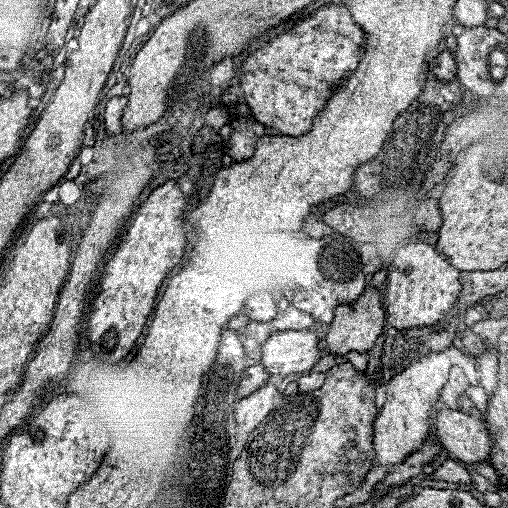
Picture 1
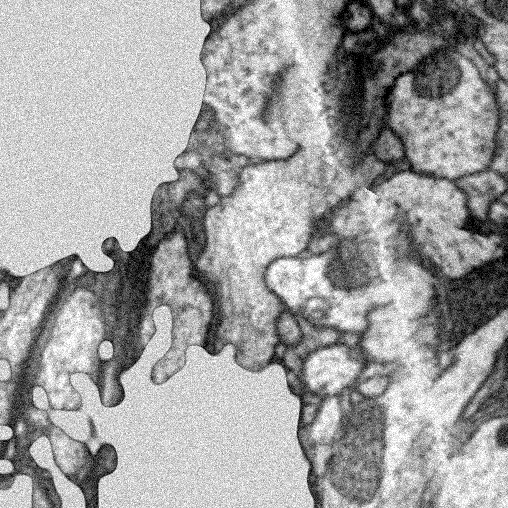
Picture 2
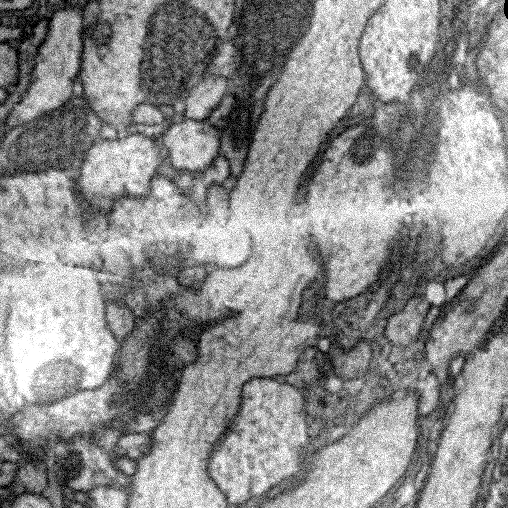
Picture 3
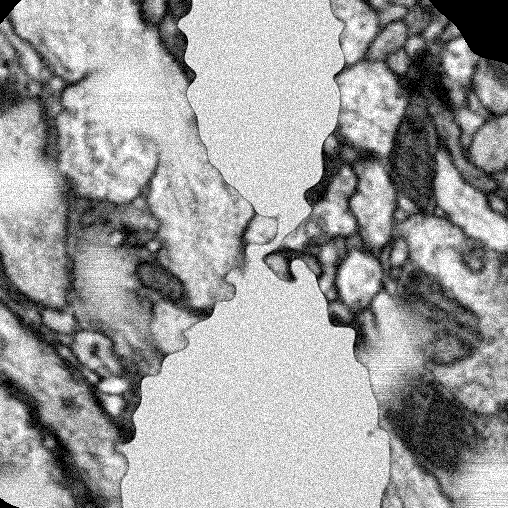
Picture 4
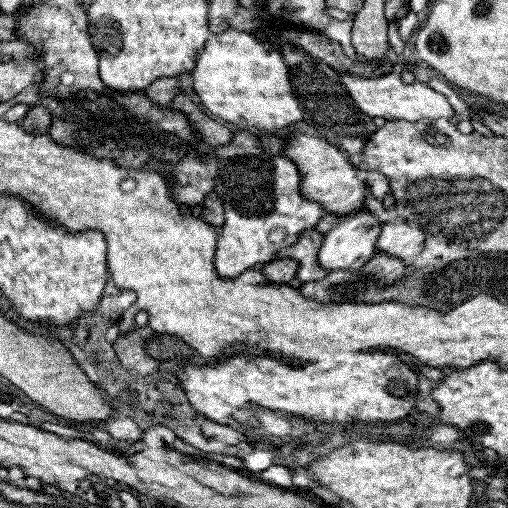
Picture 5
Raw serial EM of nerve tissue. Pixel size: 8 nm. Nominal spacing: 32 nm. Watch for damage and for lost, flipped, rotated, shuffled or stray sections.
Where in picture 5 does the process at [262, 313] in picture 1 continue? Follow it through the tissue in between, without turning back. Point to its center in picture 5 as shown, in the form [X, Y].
[280, 270]

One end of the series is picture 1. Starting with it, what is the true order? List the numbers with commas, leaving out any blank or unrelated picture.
1, 2, 3, 4, 5

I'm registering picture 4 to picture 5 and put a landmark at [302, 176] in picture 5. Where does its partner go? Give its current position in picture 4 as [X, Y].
[357, 191]

